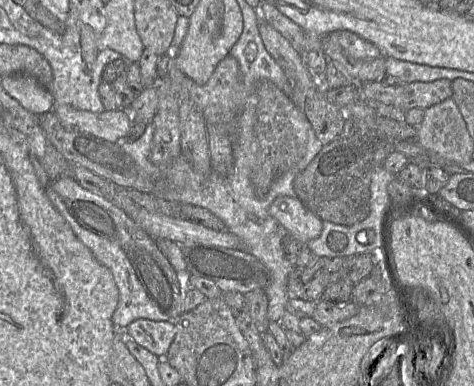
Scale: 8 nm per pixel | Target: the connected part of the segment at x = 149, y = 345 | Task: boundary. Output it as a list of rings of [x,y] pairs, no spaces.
[[[141,318],[131,322],[122,333],[161,359],[165,358],[174,340],[176,328],[169,321]]]

